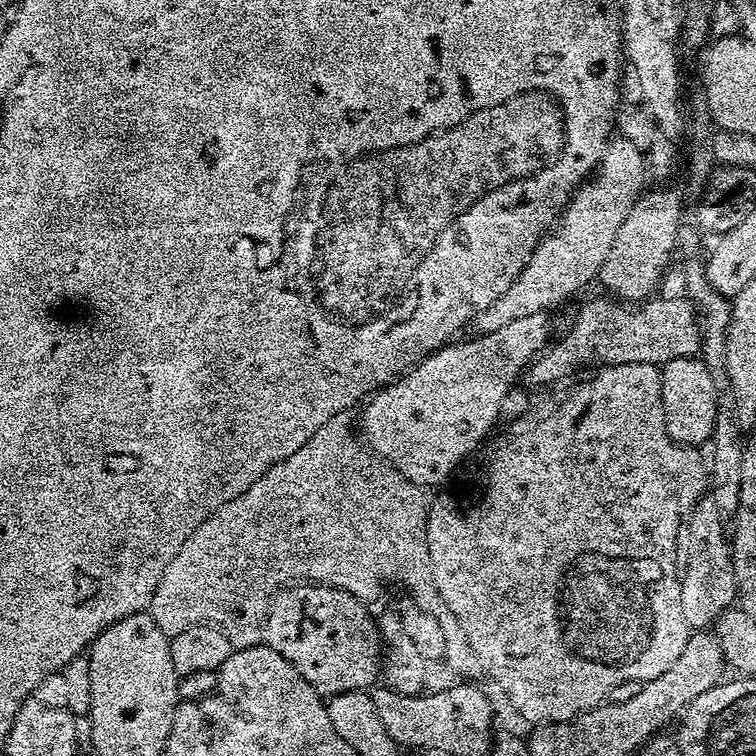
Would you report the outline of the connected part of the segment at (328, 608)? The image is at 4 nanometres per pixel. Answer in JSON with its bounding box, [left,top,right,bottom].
[294,587,381,698]

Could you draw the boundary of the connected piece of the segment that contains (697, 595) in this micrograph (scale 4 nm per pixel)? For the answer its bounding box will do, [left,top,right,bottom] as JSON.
[682,494,738,630]

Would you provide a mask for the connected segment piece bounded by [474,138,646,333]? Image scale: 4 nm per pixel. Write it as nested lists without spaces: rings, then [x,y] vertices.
[[[609,139],[600,162],[594,169],[594,175],[572,193],[571,200],[565,204],[554,227],[532,251],[531,258],[510,290],[506,290],[498,302],[486,306],[486,310],[476,315],[475,331],[490,332],[511,323],[519,325],[528,322],[531,316],[536,316],[547,308],[558,307],[563,300],[582,291],[591,280],[593,283],[599,277],[602,262],[606,262],[606,254],[610,254],[610,242],[614,242],[614,234],[618,234],[622,218],[626,218],[636,197],[641,195],[645,187],[644,180],[646,181],[645,153],[640,152],[629,140]]]

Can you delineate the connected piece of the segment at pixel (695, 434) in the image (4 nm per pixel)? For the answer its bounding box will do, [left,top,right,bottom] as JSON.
[660,356,717,446]

